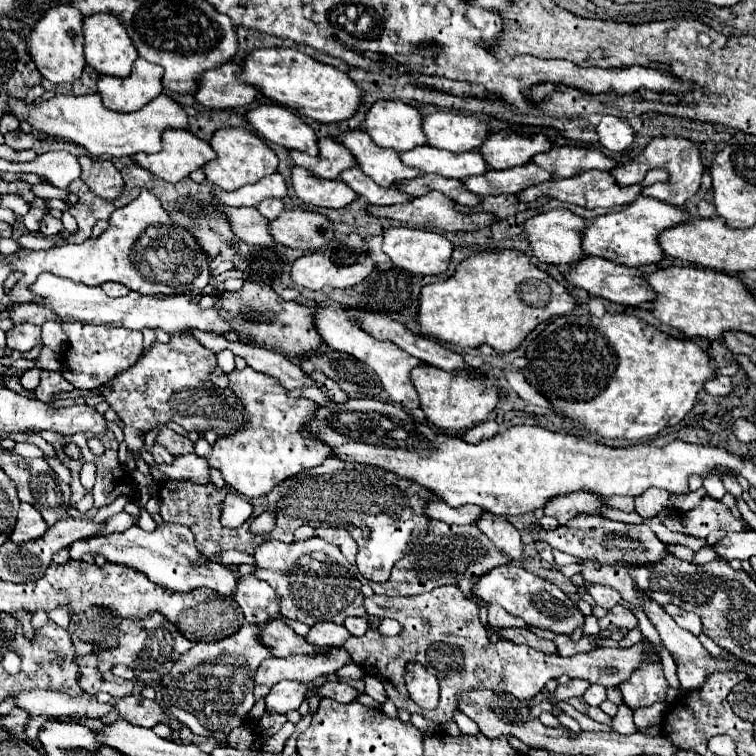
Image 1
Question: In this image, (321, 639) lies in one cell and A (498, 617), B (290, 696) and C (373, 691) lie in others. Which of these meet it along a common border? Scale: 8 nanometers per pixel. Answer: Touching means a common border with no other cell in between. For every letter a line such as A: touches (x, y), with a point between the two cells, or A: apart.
A: apart
B: apart
C: apart

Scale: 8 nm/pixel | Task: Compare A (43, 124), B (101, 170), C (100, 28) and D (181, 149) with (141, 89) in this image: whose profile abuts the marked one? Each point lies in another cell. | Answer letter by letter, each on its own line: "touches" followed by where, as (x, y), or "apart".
A: touches (126, 112)
B: apart
C: touches (119, 76)
D: apart

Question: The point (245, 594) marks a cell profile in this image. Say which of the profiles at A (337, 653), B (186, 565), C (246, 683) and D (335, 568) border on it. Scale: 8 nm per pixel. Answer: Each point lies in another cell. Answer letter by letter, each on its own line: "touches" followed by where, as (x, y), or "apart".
A: apart
B: touches (236, 587)
C: touches (252, 622)
D: touches (271, 589)

